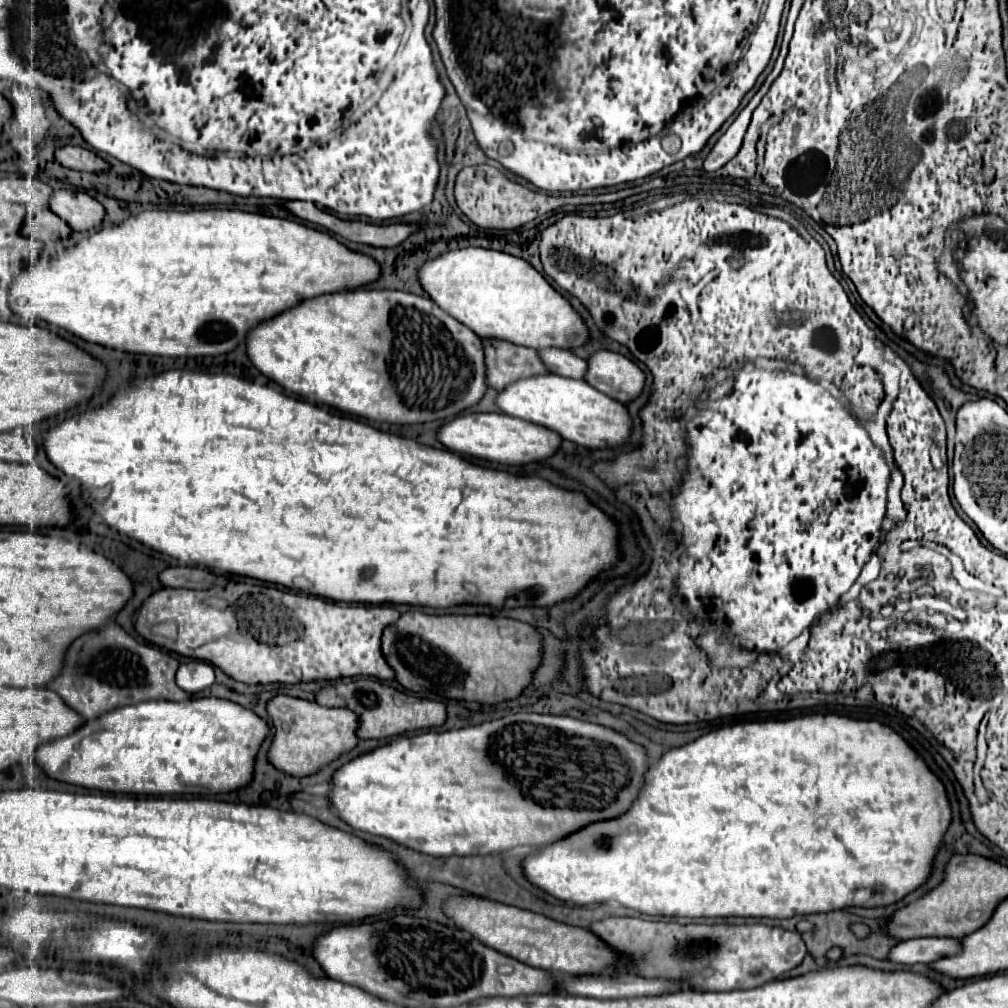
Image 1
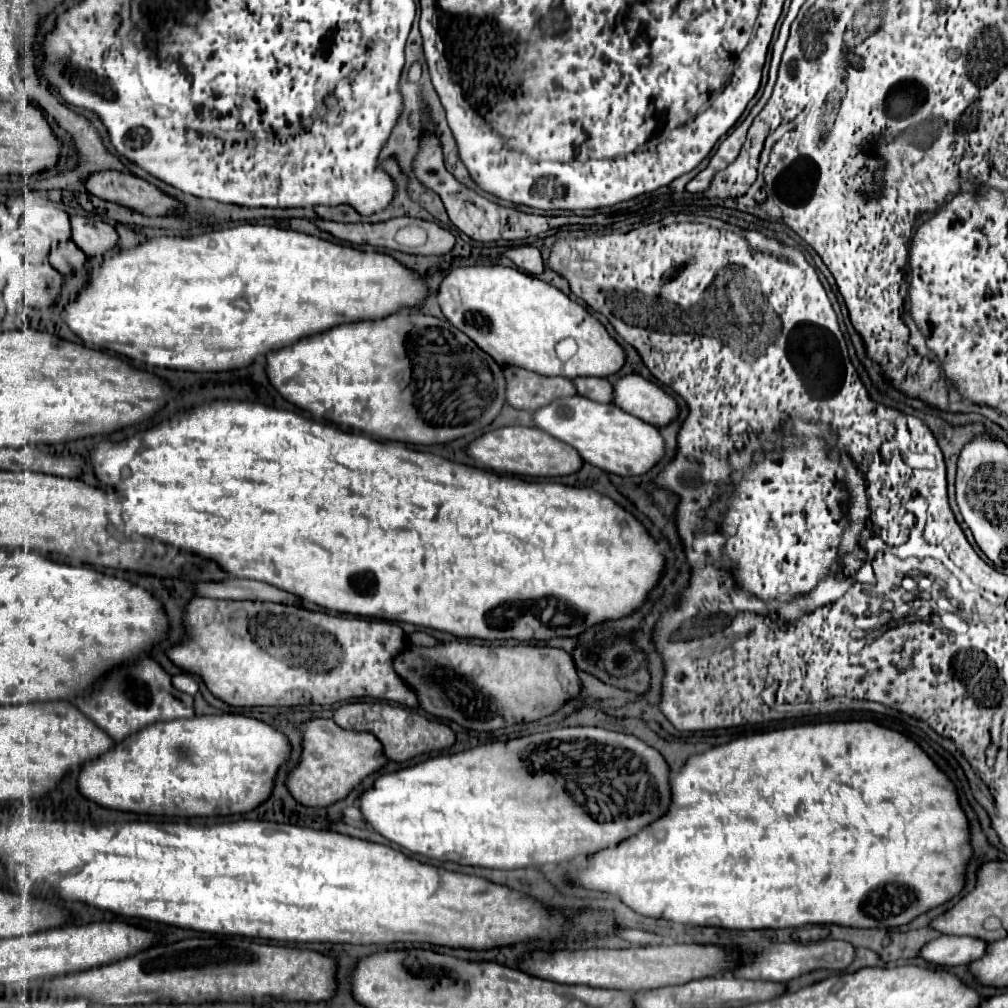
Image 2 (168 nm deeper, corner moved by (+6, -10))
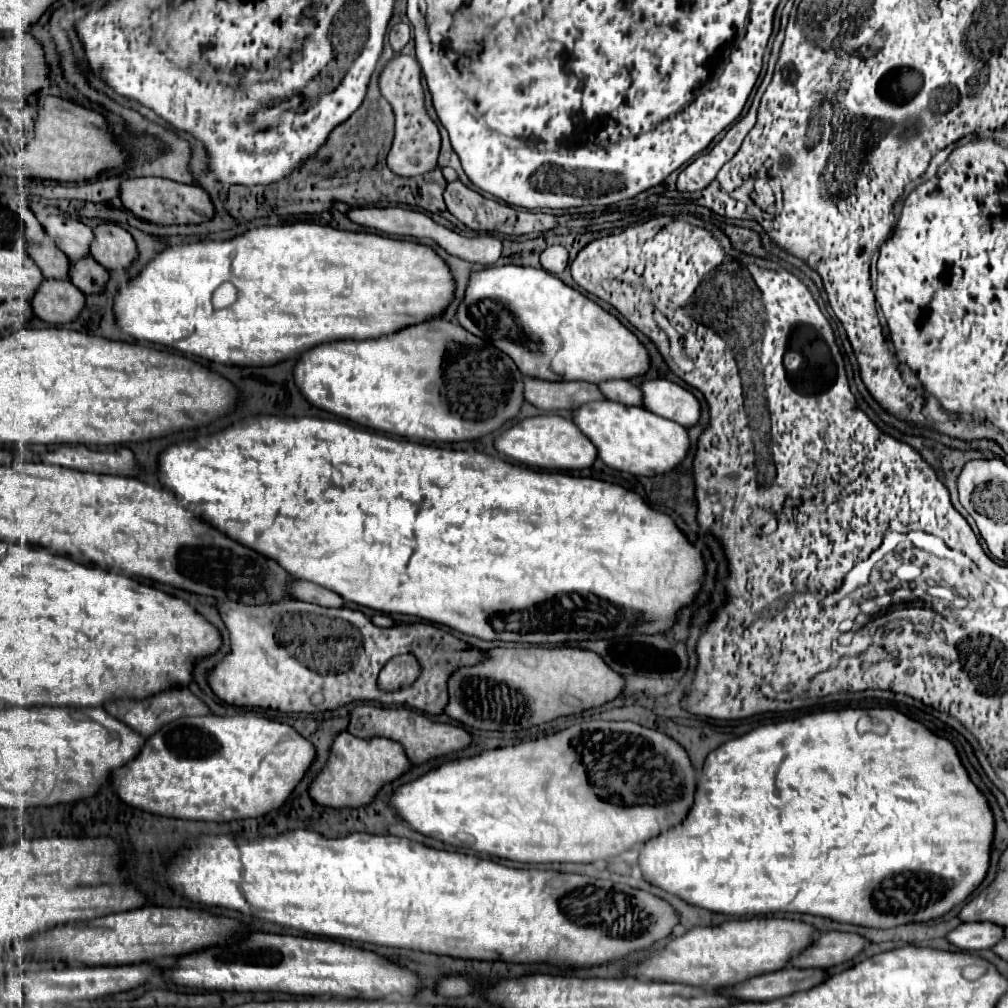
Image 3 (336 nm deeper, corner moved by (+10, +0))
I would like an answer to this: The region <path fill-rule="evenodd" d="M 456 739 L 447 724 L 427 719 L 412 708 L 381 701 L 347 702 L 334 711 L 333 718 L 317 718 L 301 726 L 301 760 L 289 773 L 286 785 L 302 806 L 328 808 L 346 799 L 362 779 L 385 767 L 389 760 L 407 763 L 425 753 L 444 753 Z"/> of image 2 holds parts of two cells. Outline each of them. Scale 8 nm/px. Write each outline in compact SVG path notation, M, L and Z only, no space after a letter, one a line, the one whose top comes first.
M351 701L342 704L334 711L334 723L342 729L367 732L375 735L384 747L384 754L389 760L403 763L410 762L418 755L444 753L457 742L457 736L447 724L430 720L412 711L412 708L381 701Z
M317 718L304 723L301 726L301 743L301 760L289 773L286 785L296 802L305 807L328 808L346 799L362 779L385 767L389 761L375 735L342 729L333 718Z

